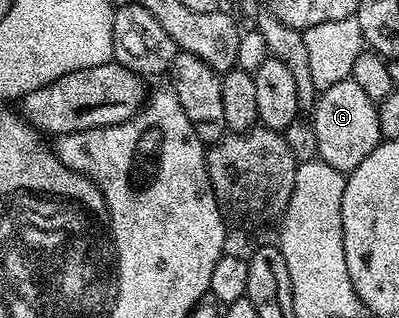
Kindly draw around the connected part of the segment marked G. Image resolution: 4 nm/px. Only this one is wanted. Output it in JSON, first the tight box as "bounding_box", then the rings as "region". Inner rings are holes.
{"bounding_box":[312,77,383,173],"region":[[[353,77],[337,81],[317,96],[312,112],[312,128],[316,133],[317,158],[343,173],[354,171],[356,165],[360,165],[360,161],[364,161],[364,157],[368,157],[368,153],[383,142],[378,103],[360,89]]]}

